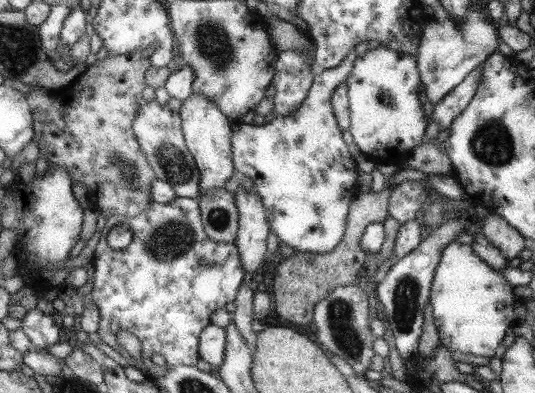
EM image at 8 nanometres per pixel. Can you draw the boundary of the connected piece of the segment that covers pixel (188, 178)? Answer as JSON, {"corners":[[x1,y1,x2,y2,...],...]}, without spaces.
{"corners":[[156,99,140,104,136,112,136,139,139,140,151,167,159,180,166,180,175,187,177,196,183,198,197,198,200,192,200,172,198,165,194,165,194,156,186,149,186,137,183,135,183,119,178,112,174,112,168,105,162,106]]}

